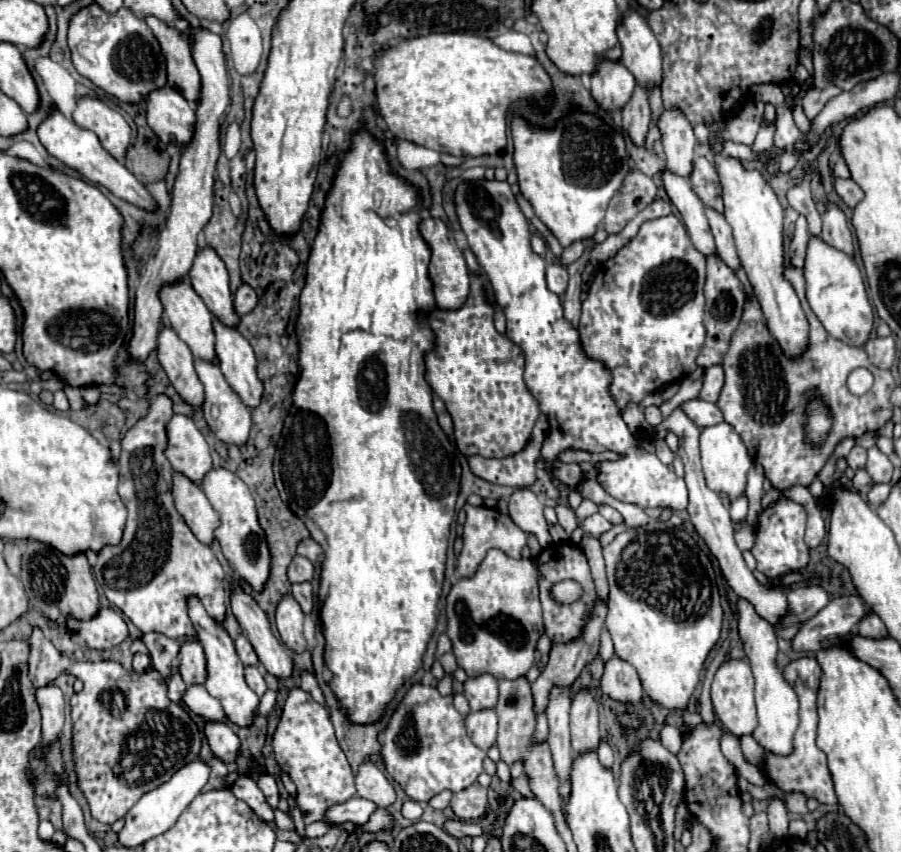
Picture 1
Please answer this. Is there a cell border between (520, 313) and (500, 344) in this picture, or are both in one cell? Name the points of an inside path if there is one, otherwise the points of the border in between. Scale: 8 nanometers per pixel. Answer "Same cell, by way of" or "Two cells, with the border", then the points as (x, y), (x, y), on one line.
Two cells, with the border (506, 334), (509, 339), (512, 339), (521, 347), (525, 354), (524, 382), (529, 388), (529, 393), (537, 400), (541, 413)

